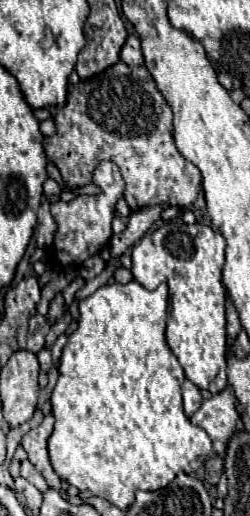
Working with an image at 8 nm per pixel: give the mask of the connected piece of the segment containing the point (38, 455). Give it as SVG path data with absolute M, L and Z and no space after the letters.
M47 414L43 418L43 422L35 428L35 430L29 430L23 440L21 440L21 446L25 448L27 452L27 458L29 462L43 474L43 478L47 480L49 488L55 488L55 490L61 490L61 478L55 474L55 470L51 468L51 462L49 462L49 454L47 454L47 438L51 436L53 432L53 422L55 418L51 414Z

